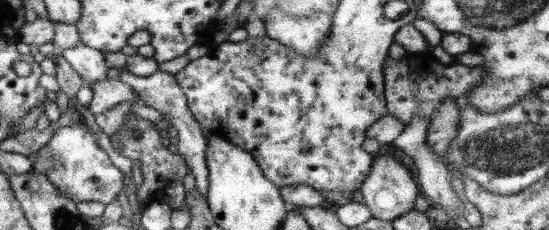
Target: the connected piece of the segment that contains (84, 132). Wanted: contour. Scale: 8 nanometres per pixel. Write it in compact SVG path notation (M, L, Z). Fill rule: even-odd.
M84 118L73 126L58 128L50 141L35 153L33 162L33 171L45 174L47 180L73 202L93 200L108 205L117 199L117 194L125 186L125 174L111 163L107 152L97 144Z

